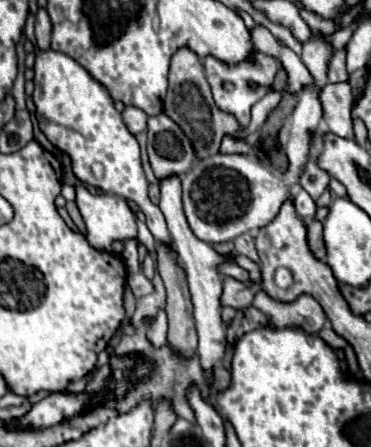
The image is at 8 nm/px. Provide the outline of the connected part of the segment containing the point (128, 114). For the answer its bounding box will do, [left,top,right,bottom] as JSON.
[121,106,147,134]

